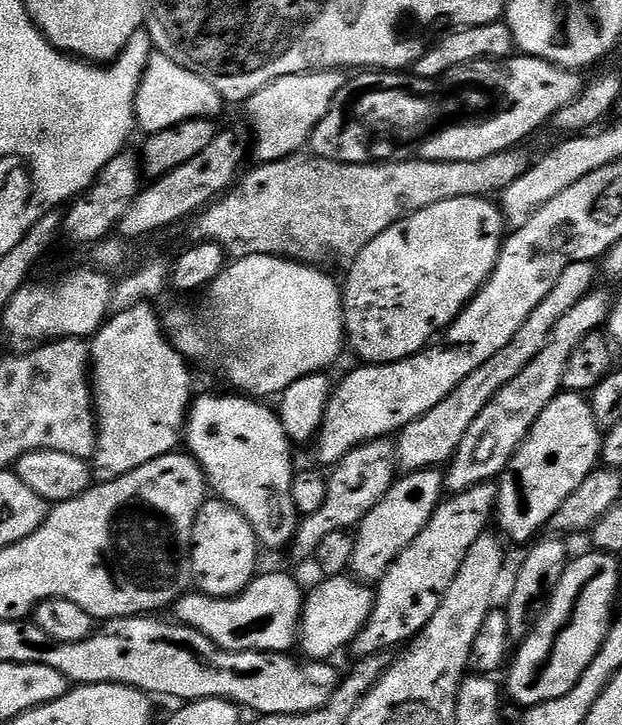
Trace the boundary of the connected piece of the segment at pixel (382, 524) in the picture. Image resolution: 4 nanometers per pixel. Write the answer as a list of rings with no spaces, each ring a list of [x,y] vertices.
[[[423,468],[401,475],[382,502],[378,502],[378,506],[374,506],[374,510],[370,510],[355,529],[351,575],[361,582],[379,582],[398,554],[402,554],[402,550],[422,534],[426,522],[430,522],[434,510],[445,496],[446,476],[440,468]]]

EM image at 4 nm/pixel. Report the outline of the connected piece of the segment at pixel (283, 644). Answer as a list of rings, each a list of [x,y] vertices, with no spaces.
[[[268,572],[265,576],[257,575],[246,590],[234,597],[206,596],[199,590],[181,596],[174,605],[175,619],[188,628],[196,628],[222,650],[288,654],[298,640],[304,598],[305,593],[300,592],[294,577],[284,572]]]

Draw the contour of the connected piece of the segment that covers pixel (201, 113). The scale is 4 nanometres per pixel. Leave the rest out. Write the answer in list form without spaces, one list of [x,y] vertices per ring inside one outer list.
[[[153,51],[140,86],[136,89],[136,124],[144,134],[161,132],[187,120],[206,120],[219,117],[222,97],[206,78],[198,78],[190,70],[178,66],[162,53]]]

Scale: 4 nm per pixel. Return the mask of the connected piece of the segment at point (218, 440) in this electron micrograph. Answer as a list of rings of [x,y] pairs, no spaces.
[[[232,394],[236,396],[200,396],[197,395],[195,399],[191,401],[191,407],[187,416],[186,425],[186,444],[188,442],[187,451],[200,463],[200,467],[204,469],[204,474],[208,478],[208,482],[211,491],[215,493],[219,499],[224,500],[230,506],[234,506],[242,515],[246,518],[246,522],[250,522],[250,526],[254,530],[257,541],[265,549],[268,548],[284,548],[287,549],[293,538],[296,537],[296,526],[298,523],[298,513],[294,506],[294,498],[292,497],[292,478],[294,475],[294,467],[292,468],[292,451],[294,451],[294,445],[289,440],[286,430],[282,430],[282,422],[279,415],[275,411],[272,412],[267,408],[267,403],[257,402],[252,398],[245,398],[240,394]]]

